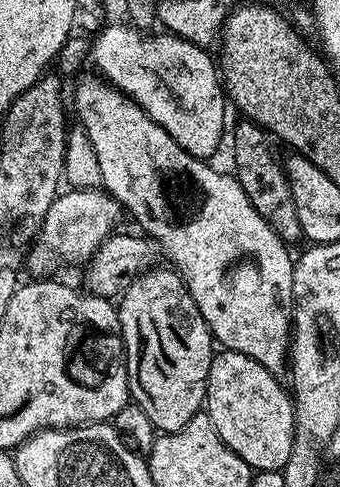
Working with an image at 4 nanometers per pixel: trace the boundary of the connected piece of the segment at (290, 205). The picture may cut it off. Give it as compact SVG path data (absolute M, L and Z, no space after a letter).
M246 118L240 119L235 128L235 164L233 175L241 182L241 190L249 194L249 202L253 202L253 210L269 222L269 226L284 242L300 239L303 228L299 225L297 206L293 202L291 183L287 181L287 169L281 163L281 156L275 153L276 145L272 137L259 124Z

